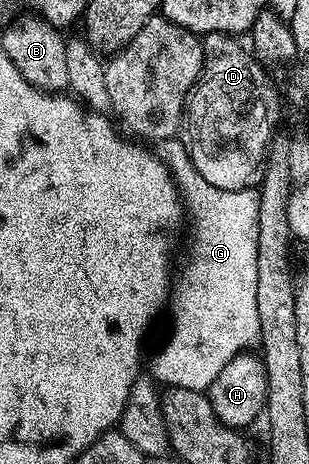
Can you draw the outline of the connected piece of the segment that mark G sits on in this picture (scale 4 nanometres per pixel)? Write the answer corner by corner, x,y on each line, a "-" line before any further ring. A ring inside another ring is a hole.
178,137
162,139
158,146
159,159
171,171
171,177
175,179
175,186
183,199
185,214
189,222
191,218
191,255
188,256
187,263
183,266
183,271
180,274
178,271
177,281
174,283
173,293
169,299
169,314
170,310
172,314
171,335
168,336
167,343
156,352
155,359
151,362
152,372
150,371
150,373
152,375
168,374
174,385
203,392
206,391
209,384
213,384
213,380
217,380
217,375
221,373
221,368
225,368
225,364
229,364
229,360
233,360
238,354
250,351
259,341
259,321
257,320
257,212
259,211
259,196
251,188
245,190
213,188
213,184
209,184
209,180
205,180
205,176
201,176
201,172
197,172
197,168
193,168
193,164
187,155
187,150

